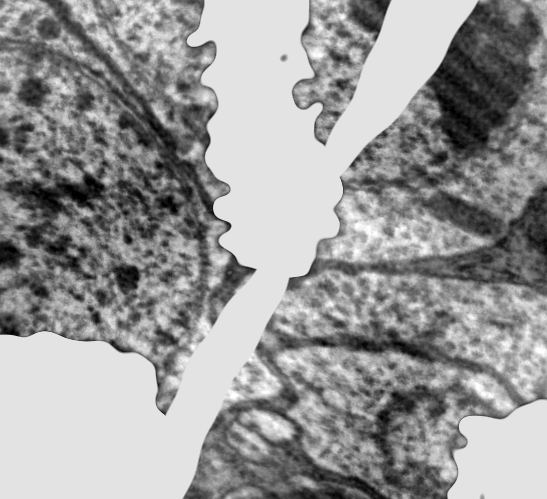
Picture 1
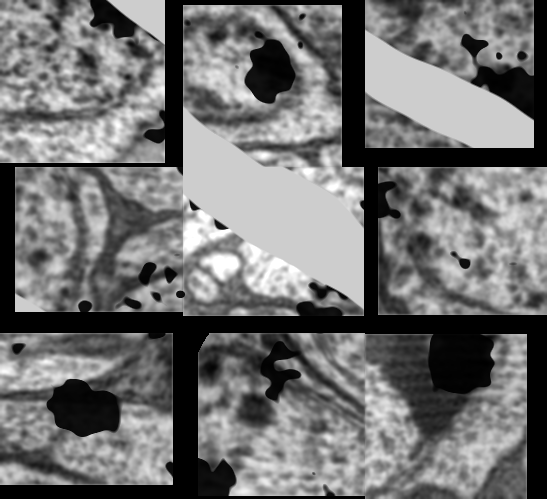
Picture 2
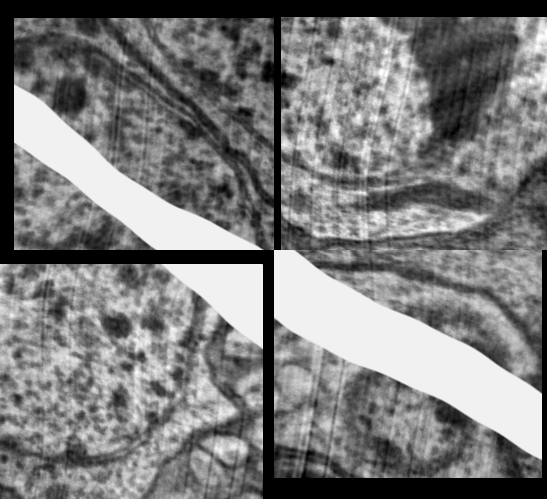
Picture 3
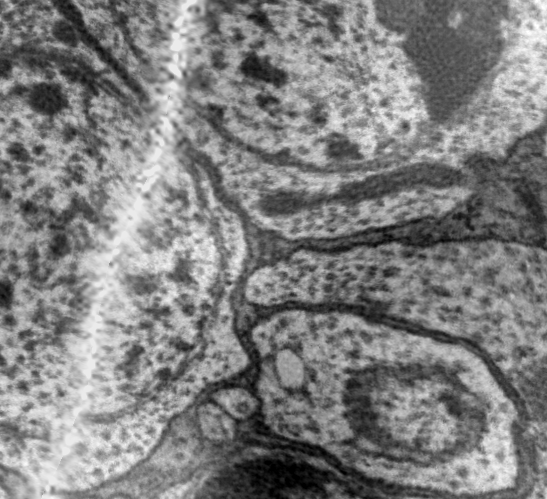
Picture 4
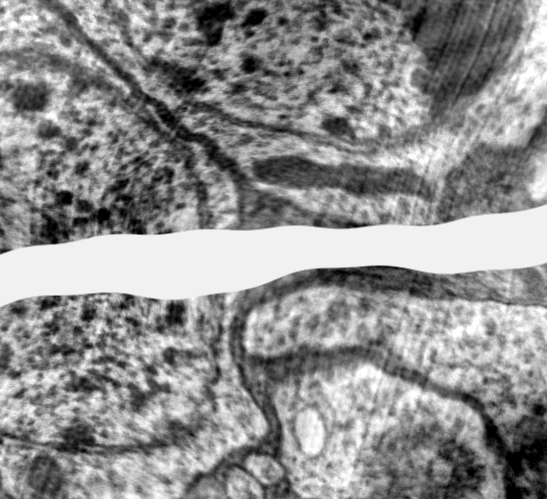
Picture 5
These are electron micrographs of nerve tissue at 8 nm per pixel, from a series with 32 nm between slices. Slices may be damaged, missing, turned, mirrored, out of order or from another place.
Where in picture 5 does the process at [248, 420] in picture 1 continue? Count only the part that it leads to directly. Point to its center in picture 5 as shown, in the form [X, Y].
[269, 470]

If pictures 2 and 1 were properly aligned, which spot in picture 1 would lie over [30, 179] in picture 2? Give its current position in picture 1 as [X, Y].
[164, 220]

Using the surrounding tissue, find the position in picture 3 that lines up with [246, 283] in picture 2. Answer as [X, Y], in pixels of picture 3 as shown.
[258, 469]

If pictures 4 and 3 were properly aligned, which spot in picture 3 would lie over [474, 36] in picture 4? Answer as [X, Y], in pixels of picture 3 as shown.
[489, 31]

